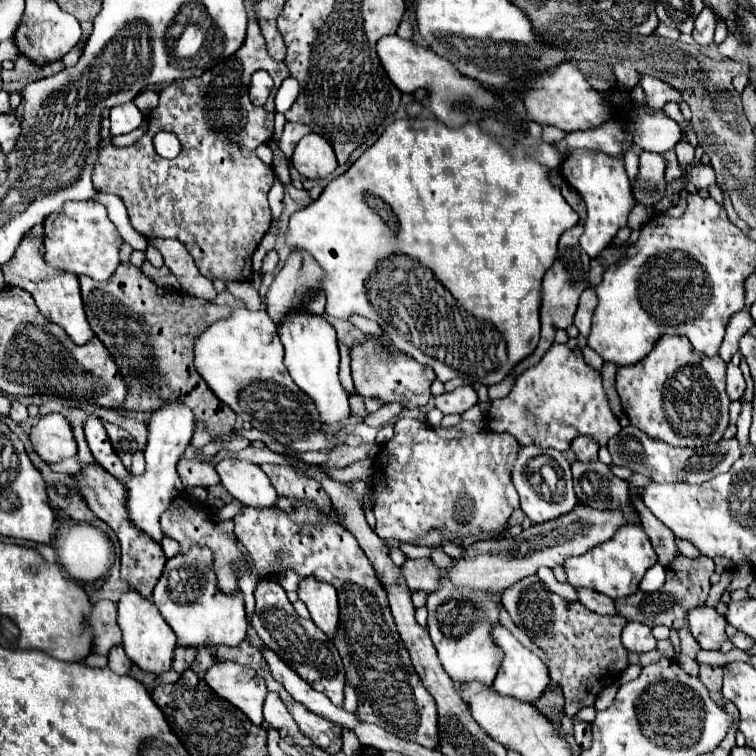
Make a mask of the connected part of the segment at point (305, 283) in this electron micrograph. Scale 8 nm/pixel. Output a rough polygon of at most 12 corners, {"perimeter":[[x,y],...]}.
{"perimeter":[[291,251],[267,293],[279,323],[293,309],[323,313],[323,271]]}

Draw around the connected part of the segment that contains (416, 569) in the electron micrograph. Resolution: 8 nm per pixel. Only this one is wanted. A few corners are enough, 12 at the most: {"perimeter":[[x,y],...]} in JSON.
{"perimeter":[[407,559],[411,591],[433,593],[443,577],[431,559]]}

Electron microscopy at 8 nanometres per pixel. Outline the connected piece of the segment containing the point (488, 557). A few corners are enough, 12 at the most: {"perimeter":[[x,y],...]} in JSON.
{"perimeter":[[577,505],[469,545],[449,579],[499,595],[609,541],[621,509]]}

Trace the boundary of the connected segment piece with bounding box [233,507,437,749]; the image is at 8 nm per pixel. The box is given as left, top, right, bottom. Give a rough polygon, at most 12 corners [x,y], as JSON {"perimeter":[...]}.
{"perimeter":[[243,507],[263,579],[331,583],[359,721],[427,749],[437,707],[351,533]]}

